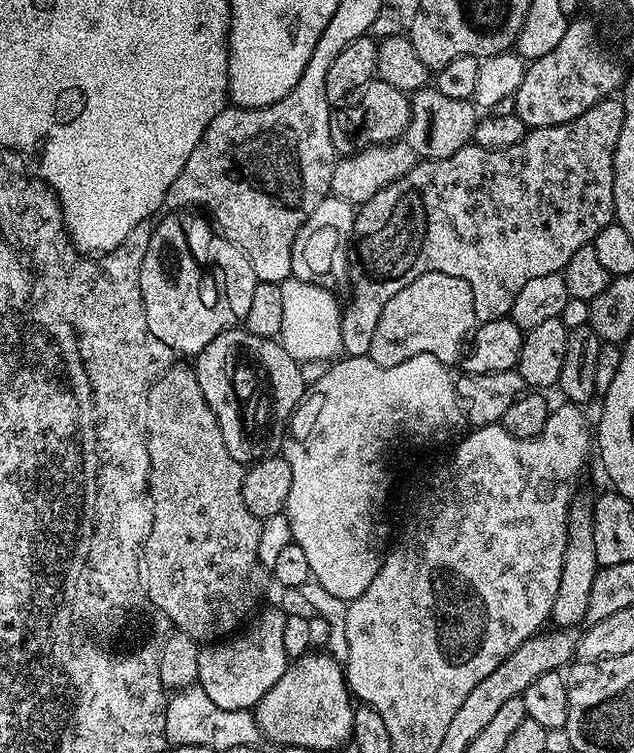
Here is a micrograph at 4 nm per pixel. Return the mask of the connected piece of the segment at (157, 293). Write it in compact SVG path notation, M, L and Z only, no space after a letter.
M163 216L155 221L150 246L146 246L146 254L142 258L140 288L144 292L144 306L148 310L164 308L163 339L170 342L173 353L180 355L181 352L188 356L184 358L195 358L203 348L210 346L210 342L214 342L214 338L218 338L218 334L245 323L257 279L246 254L237 244L231 244L223 235L211 236L196 228L188 232L187 226L178 219Z

